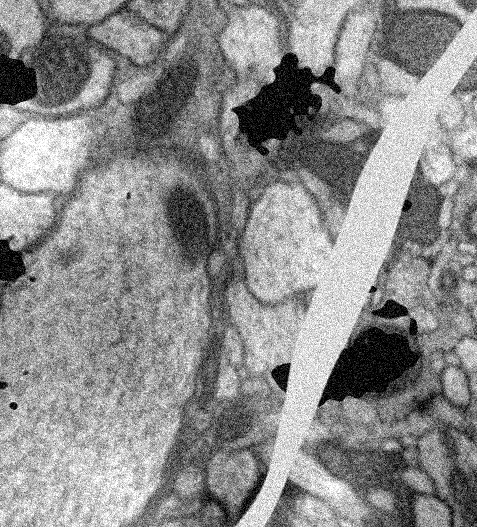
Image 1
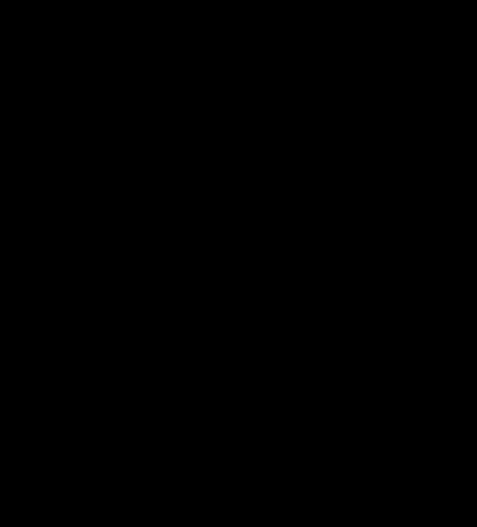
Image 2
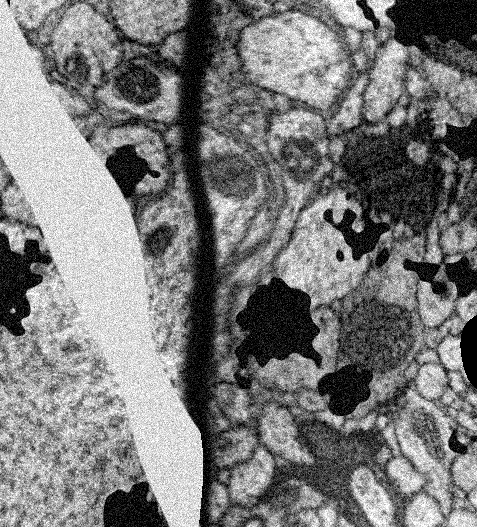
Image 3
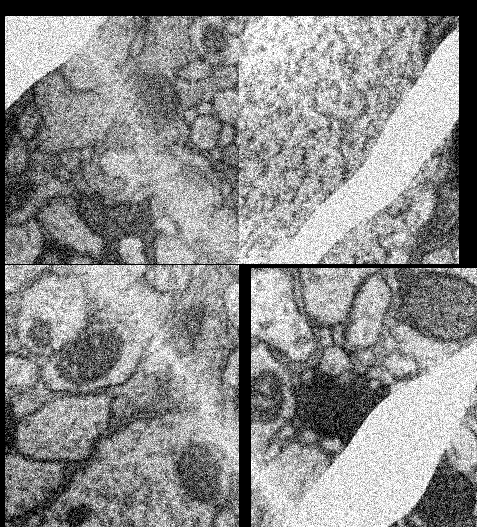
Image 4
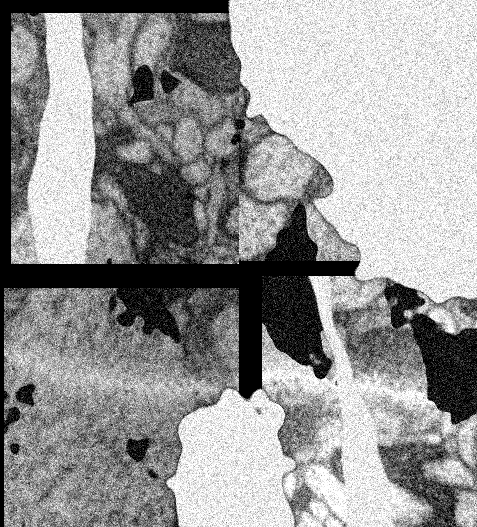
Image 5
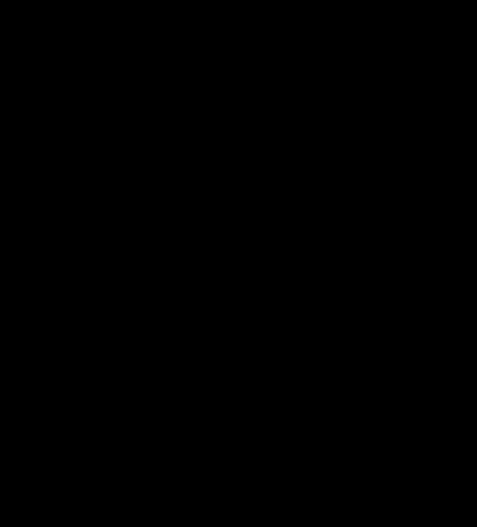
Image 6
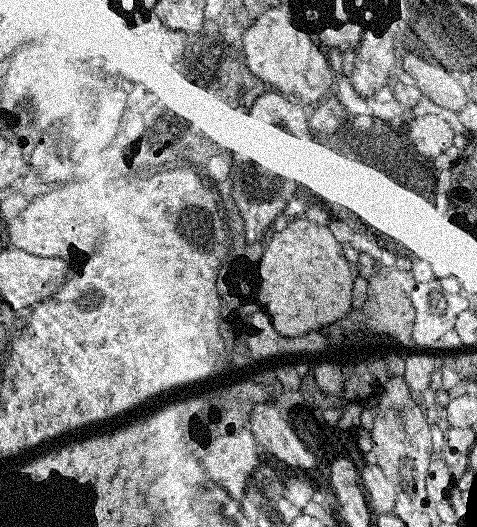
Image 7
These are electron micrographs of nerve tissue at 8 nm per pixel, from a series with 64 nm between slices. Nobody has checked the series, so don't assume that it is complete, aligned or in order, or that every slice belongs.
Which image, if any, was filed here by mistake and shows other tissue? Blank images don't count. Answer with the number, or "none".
none

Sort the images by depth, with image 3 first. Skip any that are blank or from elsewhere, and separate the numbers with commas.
3, 7, 4, 1, 5

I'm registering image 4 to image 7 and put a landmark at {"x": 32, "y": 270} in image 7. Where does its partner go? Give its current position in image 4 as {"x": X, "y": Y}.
{"x": 27, "y": 475}

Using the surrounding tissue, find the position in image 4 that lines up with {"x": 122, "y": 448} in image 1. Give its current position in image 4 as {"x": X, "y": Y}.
{"x": 374, "y": 225}

